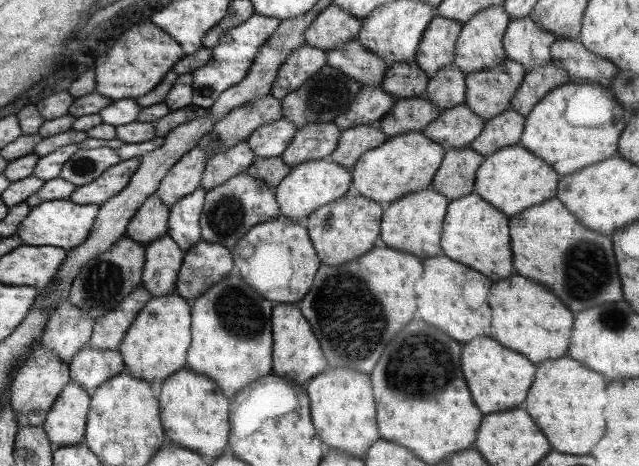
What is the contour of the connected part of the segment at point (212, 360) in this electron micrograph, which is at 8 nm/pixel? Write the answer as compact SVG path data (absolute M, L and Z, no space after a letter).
M235 272L212 284L204 294L200 294L190 304L191 342L185 355L185 368L210 378L229 400L236 395L236 392L258 379L259 376L264 377L270 374L273 342L270 313L273 304L271 301L262 299L254 289L250 289Z

